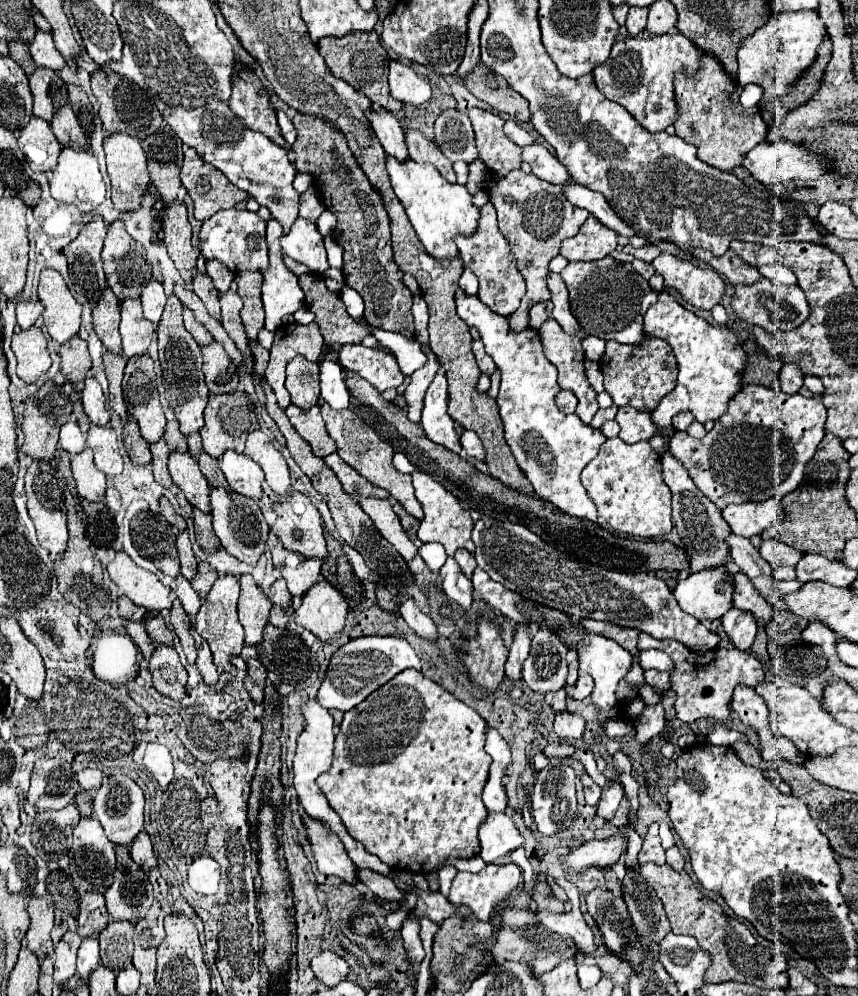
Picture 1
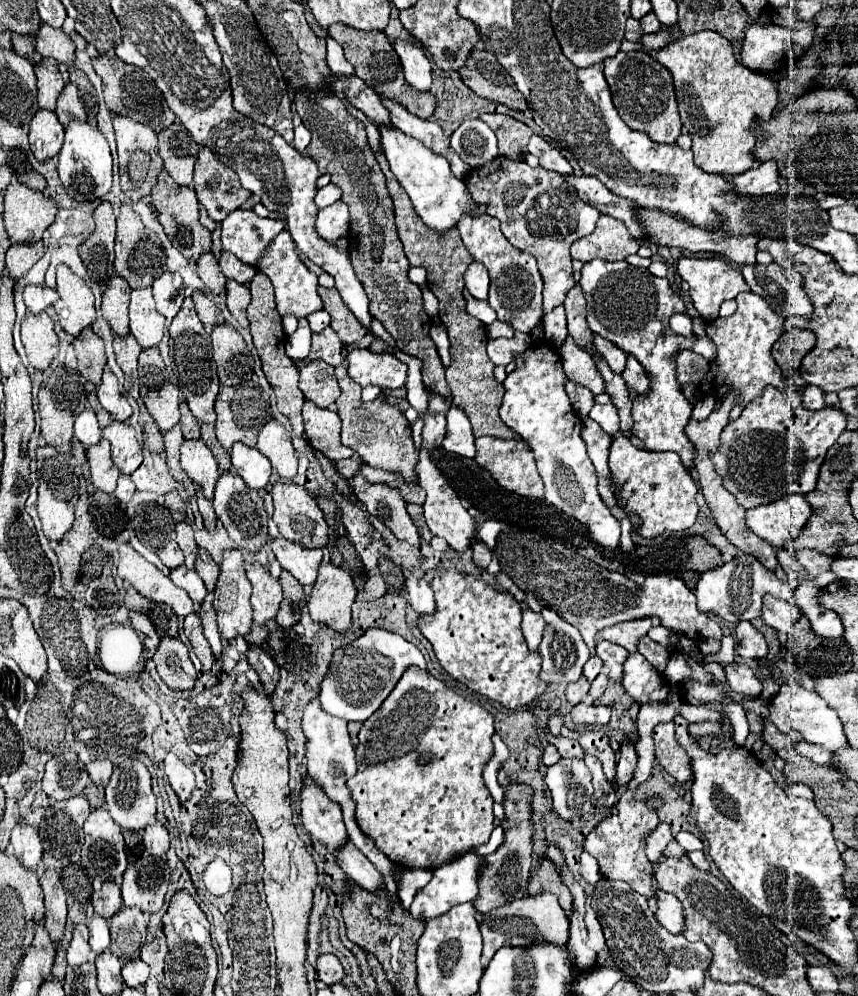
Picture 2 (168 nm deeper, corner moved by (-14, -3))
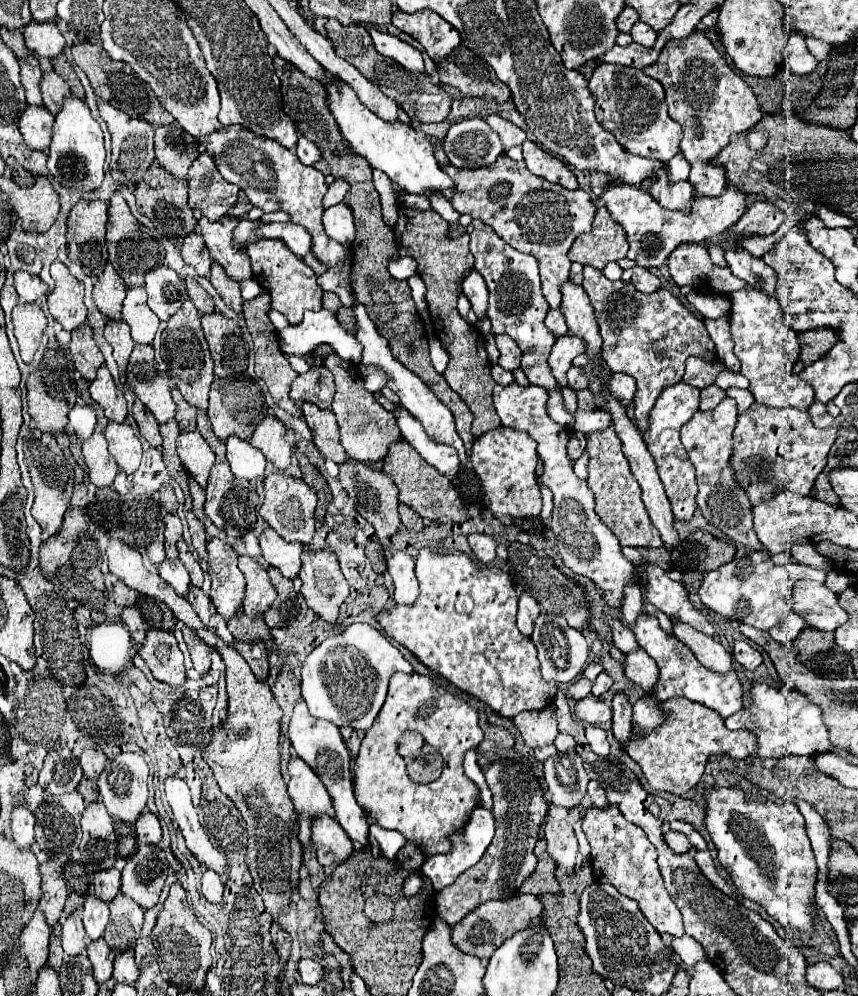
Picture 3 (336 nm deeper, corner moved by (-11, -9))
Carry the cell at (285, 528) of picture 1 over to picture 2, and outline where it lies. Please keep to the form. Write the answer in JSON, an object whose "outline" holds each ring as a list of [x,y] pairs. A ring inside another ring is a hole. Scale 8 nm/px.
{"outline":[[[275,483],[273,485],[273,505],[275,505],[273,521],[277,523],[281,535],[287,541],[299,543],[309,549],[325,547],[329,543],[329,525],[325,523],[323,511],[319,509],[317,501],[303,487],[293,485],[293,483]]]}

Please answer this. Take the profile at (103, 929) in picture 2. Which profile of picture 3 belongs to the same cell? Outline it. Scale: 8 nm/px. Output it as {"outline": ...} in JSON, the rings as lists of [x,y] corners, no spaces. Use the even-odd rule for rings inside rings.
{"outline":[[[88,895],[82,907],[82,921],[88,937],[92,941],[100,939],[108,923],[108,901],[96,899],[96,895]]]}

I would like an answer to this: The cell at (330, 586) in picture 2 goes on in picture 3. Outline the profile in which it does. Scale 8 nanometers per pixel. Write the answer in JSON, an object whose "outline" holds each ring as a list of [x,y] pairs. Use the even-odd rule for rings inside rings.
{"outline":[[[330,549],[304,551],[298,577],[302,579],[300,593],[308,607],[334,625],[340,605],[348,597],[348,581],[340,571],[336,553]]]}

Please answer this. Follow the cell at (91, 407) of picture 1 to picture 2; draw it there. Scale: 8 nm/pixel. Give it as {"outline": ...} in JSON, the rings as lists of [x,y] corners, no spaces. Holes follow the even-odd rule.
{"outline":[[[109,369],[103,373],[103,381],[97,387],[97,397],[99,397],[101,407],[111,415],[111,419],[127,421],[131,417],[131,405],[127,397],[123,397],[117,385],[117,377]]]}

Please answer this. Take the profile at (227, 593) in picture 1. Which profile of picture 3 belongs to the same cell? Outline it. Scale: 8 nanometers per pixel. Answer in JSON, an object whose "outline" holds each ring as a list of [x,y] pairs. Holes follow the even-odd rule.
{"outline":[[[210,537],[206,543],[208,551],[208,573],[212,577],[210,601],[214,603],[216,611],[230,619],[242,607],[244,601],[244,575],[238,569],[238,555],[220,537]]]}

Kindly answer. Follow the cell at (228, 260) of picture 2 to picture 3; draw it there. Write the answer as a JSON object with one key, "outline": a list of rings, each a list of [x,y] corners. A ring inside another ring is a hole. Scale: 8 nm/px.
{"outline":[[[230,215],[222,217],[214,223],[208,221],[206,217],[202,217],[198,221],[200,233],[210,251],[210,257],[224,267],[228,277],[232,277],[234,281],[244,281],[244,279],[252,277],[252,269],[250,269],[248,253],[236,251],[236,247],[232,247],[232,231],[236,229],[236,223],[238,223],[238,219],[230,217]]]}

